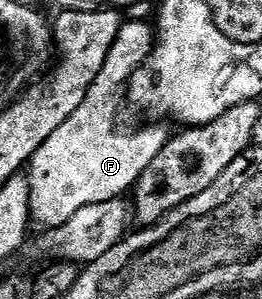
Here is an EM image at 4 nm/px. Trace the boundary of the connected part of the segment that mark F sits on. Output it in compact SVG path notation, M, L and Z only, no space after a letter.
M125 21L119 29L119 37L115 37L115 45L107 53L107 61L103 61L103 69L99 69L99 77L87 89L87 97L83 97L83 105L43 141L32 159L27 164L27 178L31 189L31 201L29 202L29 214L34 224L42 223L45 229L62 227L83 205L99 205L99 201L111 201L120 199L130 189L136 187L139 177L159 157L163 145L168 143L171 135L161 127L145 127L142 131L120 131L117 128L117 102L121 99L121 90L125 82L140 69L146 66L147 60L152 56L155 42L154 30L145 21Z

